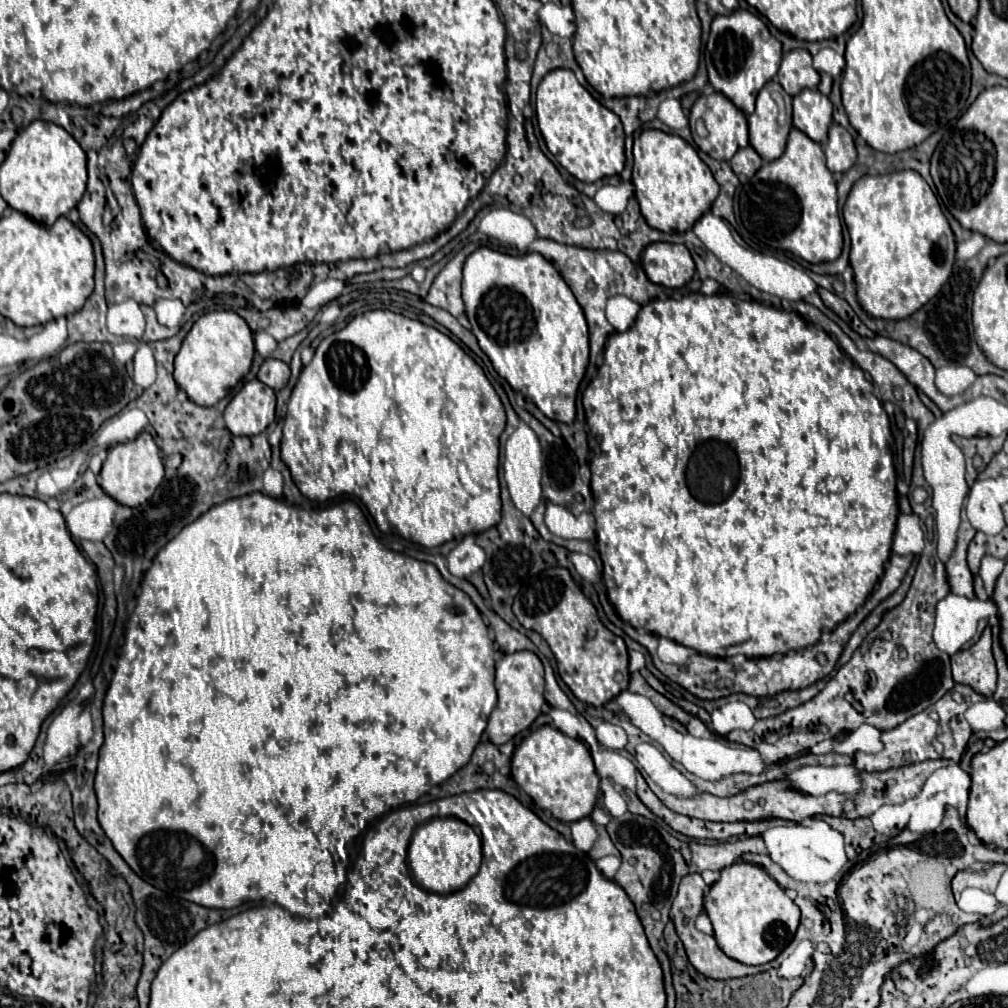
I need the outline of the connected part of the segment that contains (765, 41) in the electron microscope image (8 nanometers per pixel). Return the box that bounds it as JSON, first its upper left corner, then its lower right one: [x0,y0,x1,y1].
[706,10,782,114]

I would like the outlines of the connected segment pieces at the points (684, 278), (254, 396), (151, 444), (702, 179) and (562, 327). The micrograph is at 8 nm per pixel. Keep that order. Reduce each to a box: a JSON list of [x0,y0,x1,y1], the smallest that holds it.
[[642,242,694,288],[224,378,274,436],[100,432,164,506],[632,130,718,232],[462,248,588,424]]

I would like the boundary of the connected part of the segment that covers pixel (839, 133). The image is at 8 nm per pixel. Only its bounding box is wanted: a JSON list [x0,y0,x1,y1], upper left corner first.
[824,124,856,172]

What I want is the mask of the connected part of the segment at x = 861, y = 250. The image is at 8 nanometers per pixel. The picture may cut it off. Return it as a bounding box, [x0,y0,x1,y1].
[842,170,954,320]

